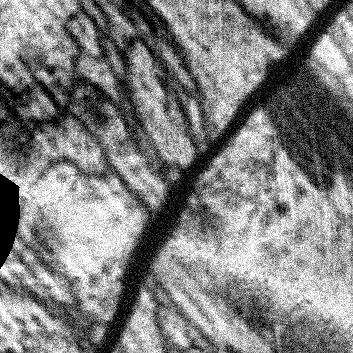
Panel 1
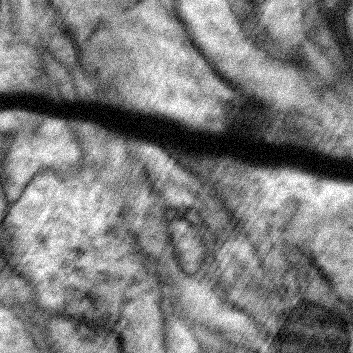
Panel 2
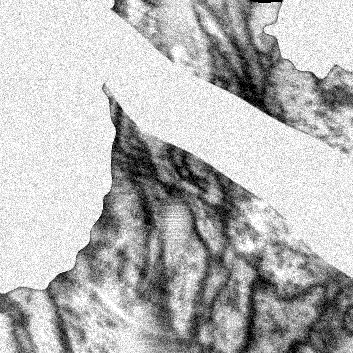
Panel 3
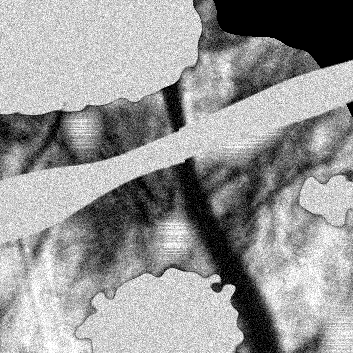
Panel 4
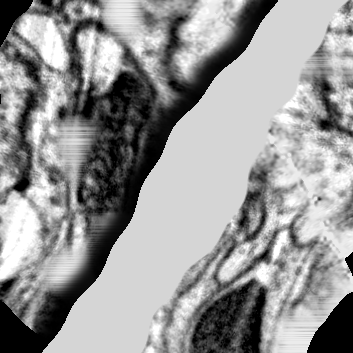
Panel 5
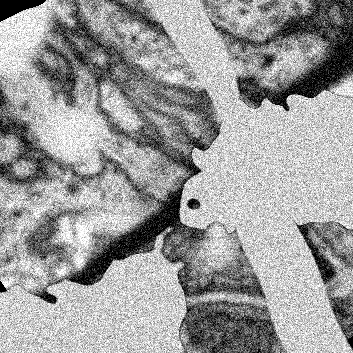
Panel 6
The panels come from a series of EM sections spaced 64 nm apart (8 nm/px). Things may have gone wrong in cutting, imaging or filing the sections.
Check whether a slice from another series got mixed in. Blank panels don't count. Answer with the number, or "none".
none

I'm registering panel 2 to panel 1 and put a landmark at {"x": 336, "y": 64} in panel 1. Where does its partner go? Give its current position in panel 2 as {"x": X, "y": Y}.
{"x": 338, "y": 122}

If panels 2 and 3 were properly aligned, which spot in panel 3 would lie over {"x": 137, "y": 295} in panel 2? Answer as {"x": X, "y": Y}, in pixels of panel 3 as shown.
{"x": 287, "y": 86}

